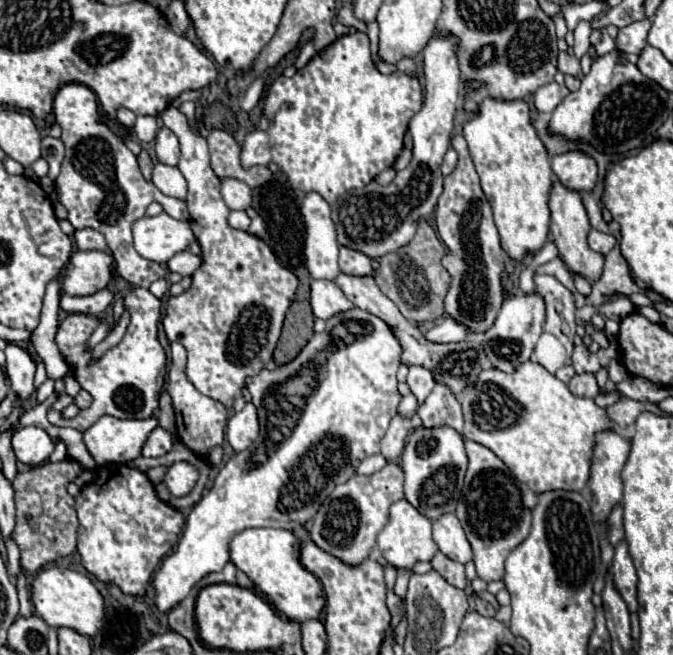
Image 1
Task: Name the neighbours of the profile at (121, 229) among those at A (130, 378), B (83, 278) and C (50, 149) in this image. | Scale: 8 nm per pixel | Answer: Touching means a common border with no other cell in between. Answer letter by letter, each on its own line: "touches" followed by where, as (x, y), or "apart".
A: touches (139, 286)
B: touches (114, 261)
C: touches (62, 160)

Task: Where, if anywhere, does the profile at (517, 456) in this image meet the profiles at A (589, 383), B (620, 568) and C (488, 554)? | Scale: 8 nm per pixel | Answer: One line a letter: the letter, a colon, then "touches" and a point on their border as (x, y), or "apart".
A: touches (577, 395)
B: apart
C: touches (504, 463)

